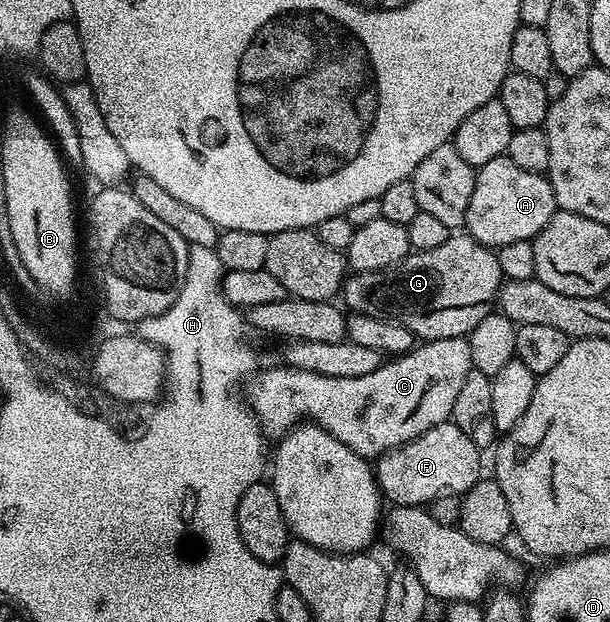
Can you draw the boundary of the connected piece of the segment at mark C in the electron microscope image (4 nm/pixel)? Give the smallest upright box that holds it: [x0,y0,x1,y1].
[244,338,472,460]

